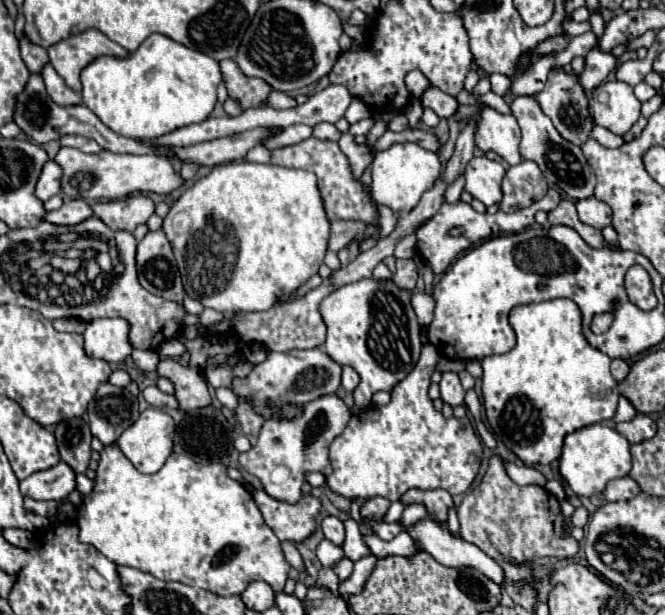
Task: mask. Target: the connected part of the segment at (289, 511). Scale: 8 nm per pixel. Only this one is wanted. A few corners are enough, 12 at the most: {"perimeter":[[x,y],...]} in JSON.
{"perimeter":[[256,489],[254,501],[278,539],[302,541],[314,531],[320,501],[274,501]]}

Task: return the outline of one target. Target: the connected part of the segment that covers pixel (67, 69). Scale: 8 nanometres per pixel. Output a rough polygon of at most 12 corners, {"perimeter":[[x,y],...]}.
{"perimeter":[[98,29],[52,45],[50,65],[76,93],[80,71],[102,55],[126,59],[128,51]]}

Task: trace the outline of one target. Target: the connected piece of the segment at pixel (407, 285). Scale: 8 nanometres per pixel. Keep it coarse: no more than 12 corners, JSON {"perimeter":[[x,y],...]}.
{"perimeter":[[396,259],[392,277],[398,289],[412,293],[418,279],[414,259]]}

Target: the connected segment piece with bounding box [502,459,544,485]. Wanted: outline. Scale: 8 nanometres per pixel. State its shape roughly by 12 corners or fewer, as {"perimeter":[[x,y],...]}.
{"perimeter":[[502,459],[508,477],[518,485],[544,485],[544,475],[526,465]]}

